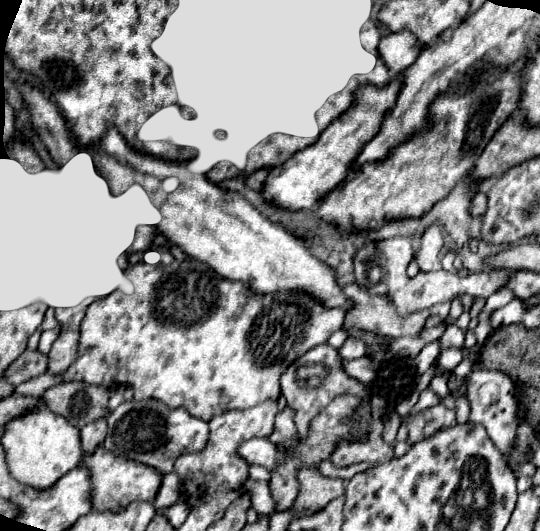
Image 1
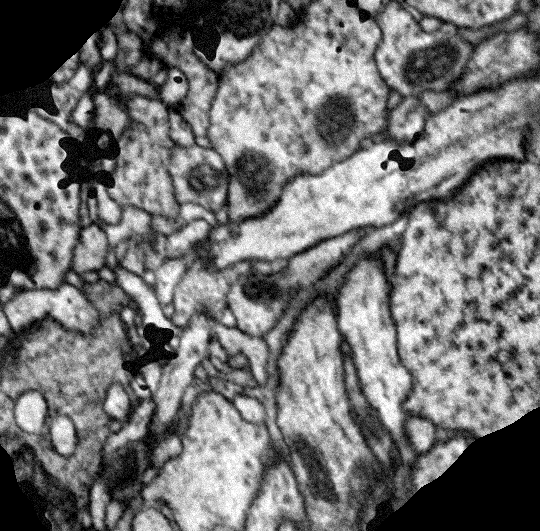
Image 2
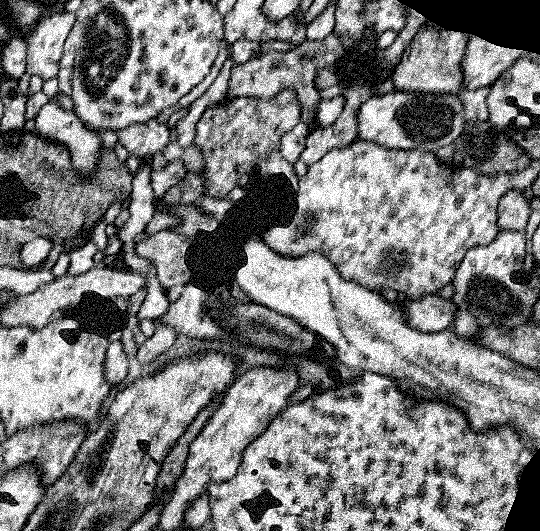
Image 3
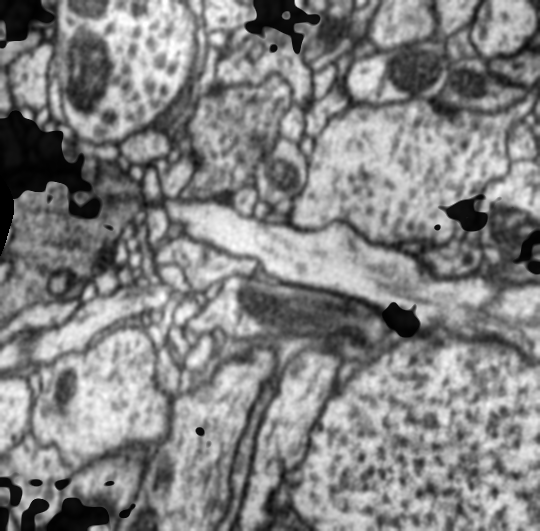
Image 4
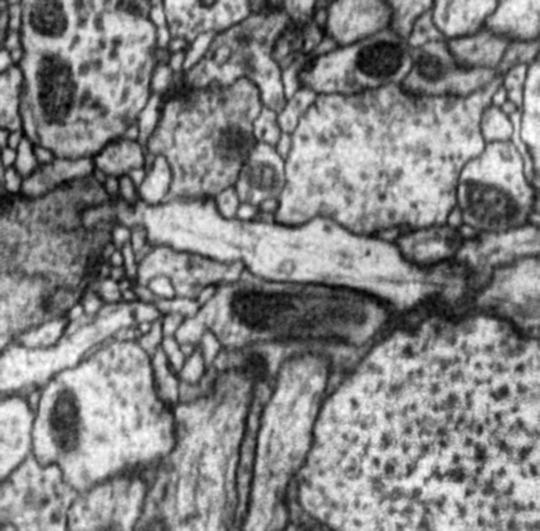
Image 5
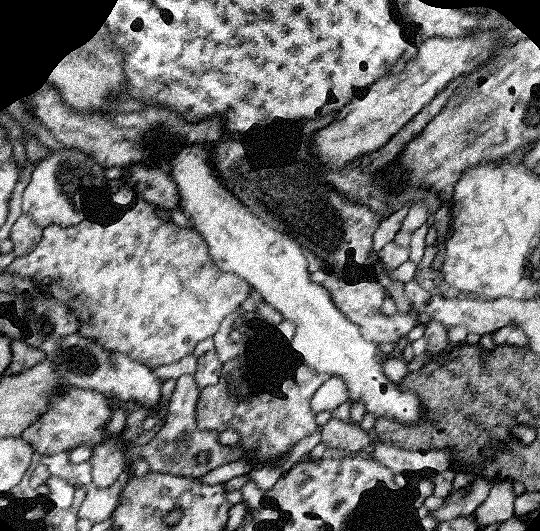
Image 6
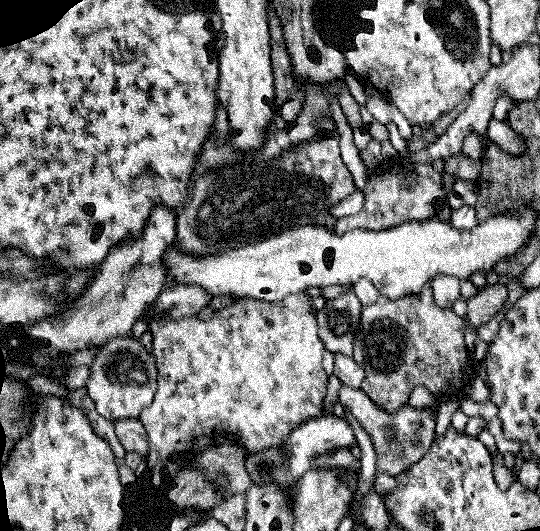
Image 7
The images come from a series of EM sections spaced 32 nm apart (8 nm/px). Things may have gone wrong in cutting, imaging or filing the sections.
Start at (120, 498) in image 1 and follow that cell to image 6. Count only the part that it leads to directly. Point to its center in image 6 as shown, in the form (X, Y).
(77, 416)

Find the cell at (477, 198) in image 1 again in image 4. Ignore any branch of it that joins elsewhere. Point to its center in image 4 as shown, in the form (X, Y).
(168, 374)

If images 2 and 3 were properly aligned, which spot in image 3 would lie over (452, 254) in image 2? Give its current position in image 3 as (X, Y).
(356, 433)

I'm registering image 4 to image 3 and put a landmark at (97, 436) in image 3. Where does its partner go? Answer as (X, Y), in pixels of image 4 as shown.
(162, 449)

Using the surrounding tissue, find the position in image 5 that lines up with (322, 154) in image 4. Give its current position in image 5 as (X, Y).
(297, 152)

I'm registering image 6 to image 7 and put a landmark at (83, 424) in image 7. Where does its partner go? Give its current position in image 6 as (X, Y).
(4, 187)

